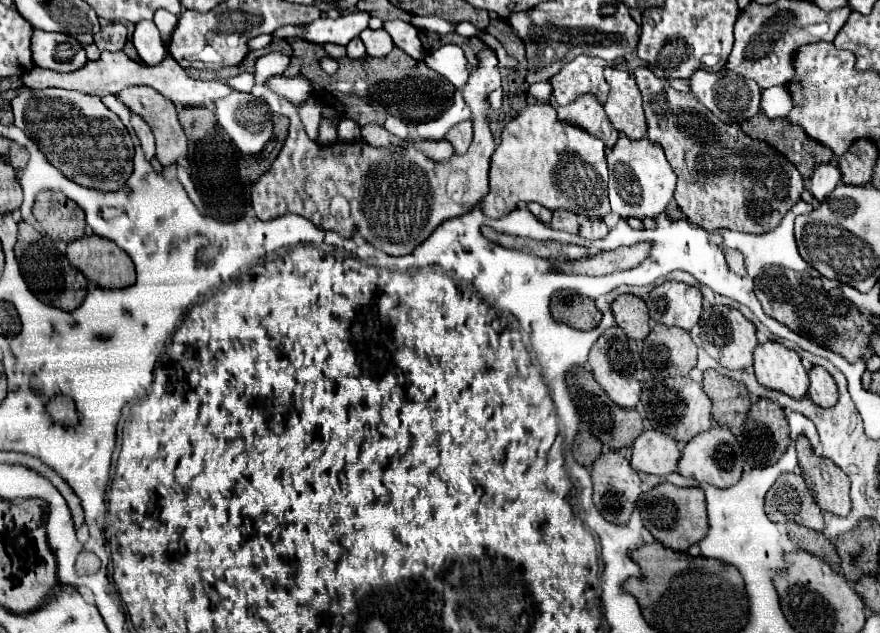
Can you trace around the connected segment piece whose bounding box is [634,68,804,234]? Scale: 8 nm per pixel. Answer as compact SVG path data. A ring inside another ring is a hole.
M636 68L634 78L644 98L644 112L648 122L646 136L664 148L664 154L678 176L674 200L692 224L710 232L730 228L748 234L764 234L774 230L786 212L796 202L800 202L800 194L804 192L804 178L794 168L794 164L790 164L790 160L786 160L786 156L782 156L774 146L746 136L738 124L726 124L718 120L690 92L678 92L670 88L668 80L654 76L654 72L648 68Z

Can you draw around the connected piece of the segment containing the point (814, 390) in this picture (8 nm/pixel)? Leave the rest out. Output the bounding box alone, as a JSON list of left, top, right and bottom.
[808,366,838,408]

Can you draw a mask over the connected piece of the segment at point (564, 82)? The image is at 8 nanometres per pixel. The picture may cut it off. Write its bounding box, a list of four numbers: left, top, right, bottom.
[550,56,608,106]

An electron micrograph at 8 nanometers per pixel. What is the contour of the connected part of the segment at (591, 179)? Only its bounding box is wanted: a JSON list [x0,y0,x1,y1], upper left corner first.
[480,104,611,218]

